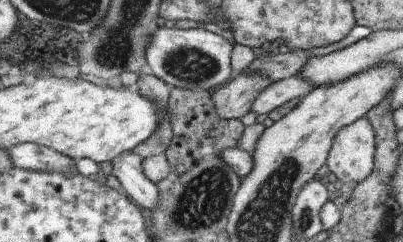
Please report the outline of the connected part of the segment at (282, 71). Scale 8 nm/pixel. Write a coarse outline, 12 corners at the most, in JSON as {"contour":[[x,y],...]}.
{"contour":[[309,50],[260,55],[251,71],[275,82],[290,79],[305,69]]}

